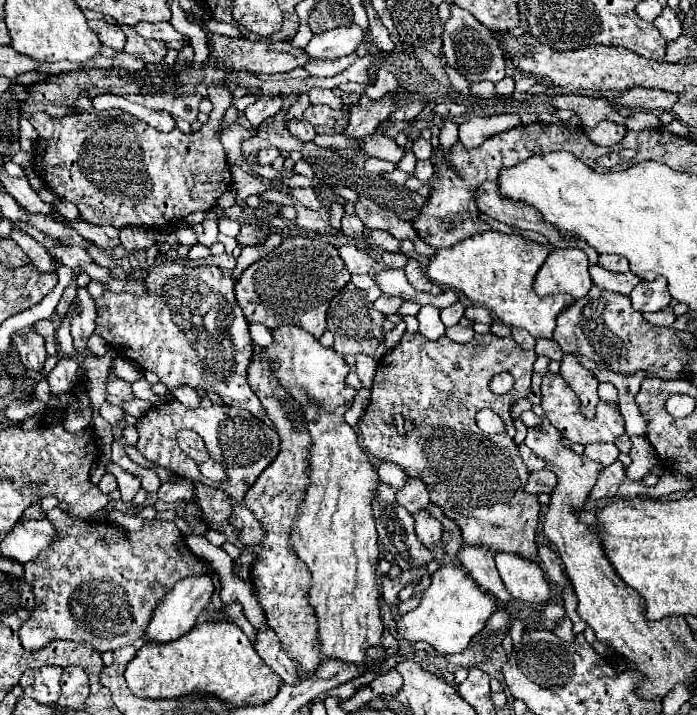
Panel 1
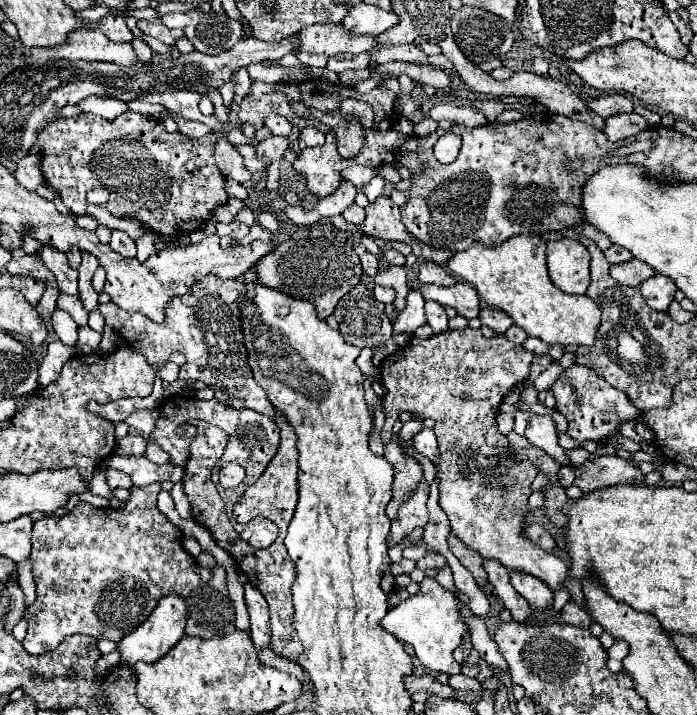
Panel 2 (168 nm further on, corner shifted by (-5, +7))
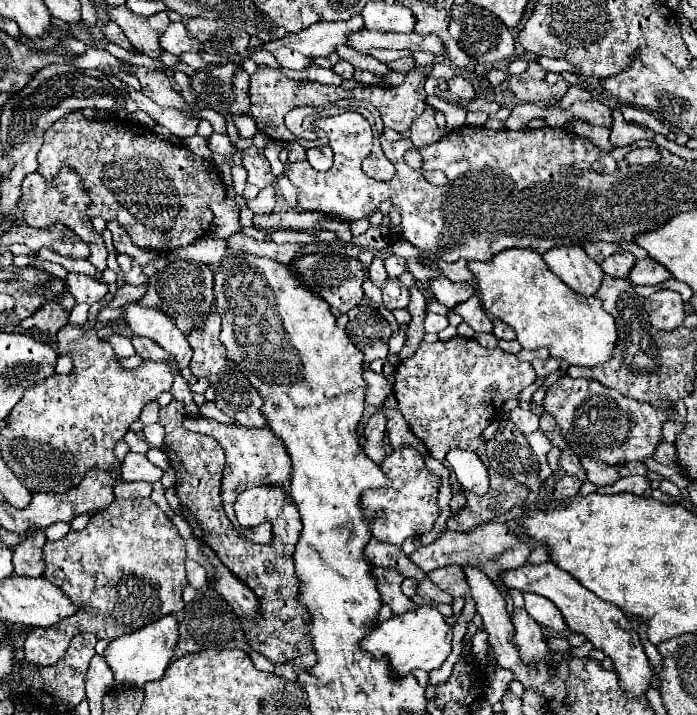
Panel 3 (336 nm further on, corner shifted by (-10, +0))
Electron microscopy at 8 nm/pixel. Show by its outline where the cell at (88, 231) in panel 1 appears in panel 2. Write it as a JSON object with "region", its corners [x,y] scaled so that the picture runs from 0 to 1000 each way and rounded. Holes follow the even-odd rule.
{"region":[[[161,322],[161,336],[158,336],[158,347],[175,358],[195,358],[195,341],[189,338],[189,333],[181,324],[172,322]]]}

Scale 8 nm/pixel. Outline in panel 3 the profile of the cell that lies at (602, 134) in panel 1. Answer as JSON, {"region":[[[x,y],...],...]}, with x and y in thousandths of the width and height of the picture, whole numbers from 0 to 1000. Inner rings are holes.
{"region":[[[879,152],[879,178],[877,178],[877,200],[882,206],[894,206],[894,203],[905,203],[917,194],[937,194],[940,186],[928,178],[902,172],[894,166],[888,152]]]}

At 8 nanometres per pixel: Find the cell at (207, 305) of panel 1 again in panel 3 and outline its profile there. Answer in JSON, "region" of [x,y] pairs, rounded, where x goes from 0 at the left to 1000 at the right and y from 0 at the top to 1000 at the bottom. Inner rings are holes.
{"region":[[[306,429],[300,438],[300,446],[291,460],[277,463],[268,474],[277,488],[277,505],[274,505],[274,522],[283,527],[297,527],[303,533],[303,541],[308,544],[308,566],[329,583],[334,583],[343,594],[354,597],[383,597],[383,589],[374,580],[374,566],[377,558],[366,547],[366,541],[352,530],[352,524],[340,516],[337,508],[326,505],[323,485],[314,477],[314,463],[317,463],[317,443],[311,441],[311,432]]]}

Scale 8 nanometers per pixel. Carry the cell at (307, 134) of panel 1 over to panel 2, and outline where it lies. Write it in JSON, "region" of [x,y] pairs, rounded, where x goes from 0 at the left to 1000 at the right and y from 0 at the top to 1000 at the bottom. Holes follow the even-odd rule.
{"region":[[[439,176],[430,182],[430,196],[439,204],[459,204],[465,199],[465,185],[453,176]]]}

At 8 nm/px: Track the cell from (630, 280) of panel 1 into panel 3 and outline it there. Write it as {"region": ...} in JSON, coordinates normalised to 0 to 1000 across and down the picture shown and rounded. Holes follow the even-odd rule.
{"region":[[[934,359],[914,365],[902,382],[902,393],[908,399],[945,399],[945,396],[957,393],[960,387],[963,387],[963,382],[948,368],[940,368],[940,362],[934,362]]]}

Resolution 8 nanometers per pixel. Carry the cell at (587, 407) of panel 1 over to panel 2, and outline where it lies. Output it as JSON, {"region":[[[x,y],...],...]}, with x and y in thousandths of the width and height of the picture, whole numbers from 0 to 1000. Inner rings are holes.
{"region":[[[824,509],[821,515],[815,515],[809,526],[795,534],[789,548],[798,557],[798,571],[815,585],[815,610],[821,610],[829,618],[838,618],[838,615],[861,618],[884,607],[892,587],[912,587],[921,579],[901,562],[895,548],[875,543],[861,526],[855,526],[852,517],[832,509]]]}

